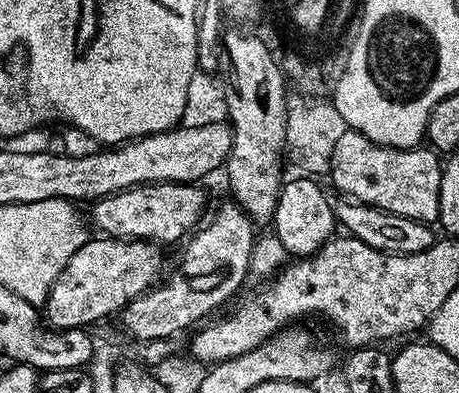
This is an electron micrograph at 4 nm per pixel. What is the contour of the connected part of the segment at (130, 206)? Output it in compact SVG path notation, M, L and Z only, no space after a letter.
M145 183L143 187L131 187L129 191L95 200L91 204L92 219L100 230L97 232L113 239L147 239L157 245L172 243L180 234L183 236L197 230L198 224L205 218L204 195L198 188L191 183Z

